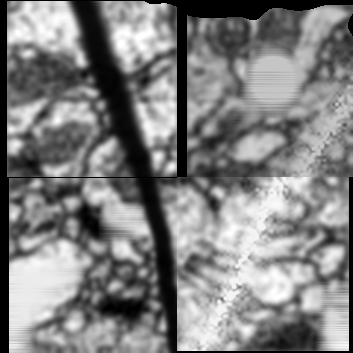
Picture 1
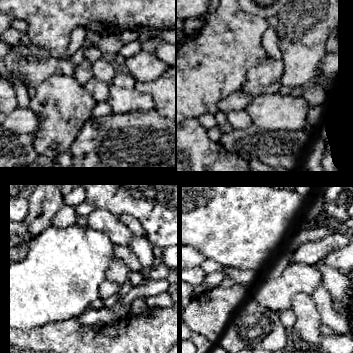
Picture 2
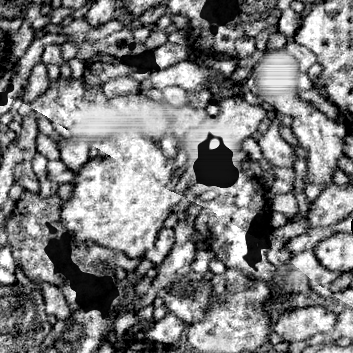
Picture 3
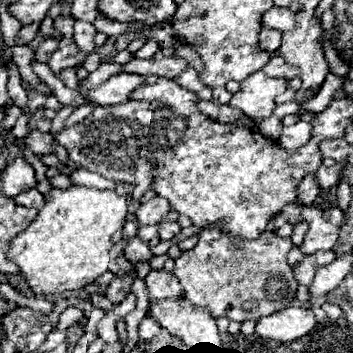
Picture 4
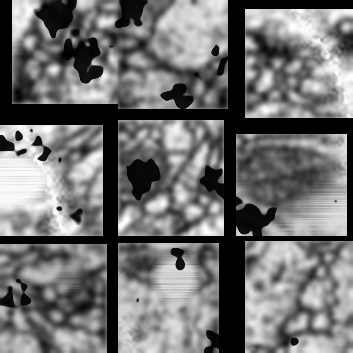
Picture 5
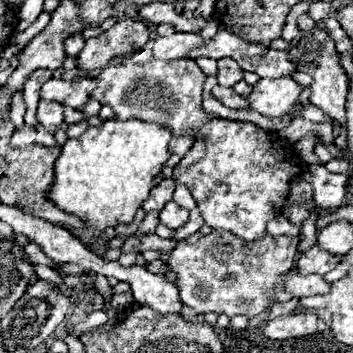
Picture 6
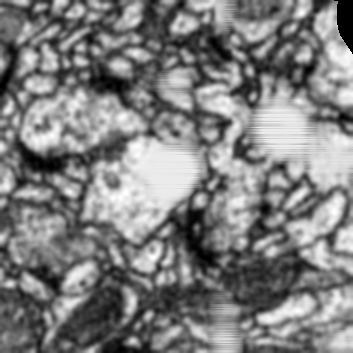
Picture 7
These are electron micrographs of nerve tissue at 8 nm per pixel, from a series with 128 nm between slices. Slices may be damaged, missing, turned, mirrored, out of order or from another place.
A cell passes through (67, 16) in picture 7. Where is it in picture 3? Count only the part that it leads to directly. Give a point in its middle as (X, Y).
(75, 0)

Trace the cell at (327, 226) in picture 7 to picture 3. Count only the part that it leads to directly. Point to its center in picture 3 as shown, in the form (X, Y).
(334, 205)

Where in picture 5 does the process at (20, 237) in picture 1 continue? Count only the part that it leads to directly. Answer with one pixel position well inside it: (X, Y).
(185, 190)

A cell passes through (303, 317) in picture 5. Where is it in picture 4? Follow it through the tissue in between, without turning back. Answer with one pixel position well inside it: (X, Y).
(270, 40)

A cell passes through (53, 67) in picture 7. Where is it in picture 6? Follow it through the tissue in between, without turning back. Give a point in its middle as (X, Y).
(74, 45)

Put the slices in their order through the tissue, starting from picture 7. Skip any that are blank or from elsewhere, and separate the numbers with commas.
7, 3, 6, 4, 5, 2, 1

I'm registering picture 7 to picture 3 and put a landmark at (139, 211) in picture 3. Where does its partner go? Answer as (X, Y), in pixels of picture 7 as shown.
(130, 220)

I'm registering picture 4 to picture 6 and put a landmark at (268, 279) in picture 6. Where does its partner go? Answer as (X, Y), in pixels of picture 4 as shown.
(270, 282)

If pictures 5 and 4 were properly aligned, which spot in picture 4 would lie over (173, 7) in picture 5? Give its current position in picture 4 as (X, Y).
(17, 240)

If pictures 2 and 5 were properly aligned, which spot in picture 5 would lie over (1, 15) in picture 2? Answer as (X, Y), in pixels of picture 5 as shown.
(30, 274)

